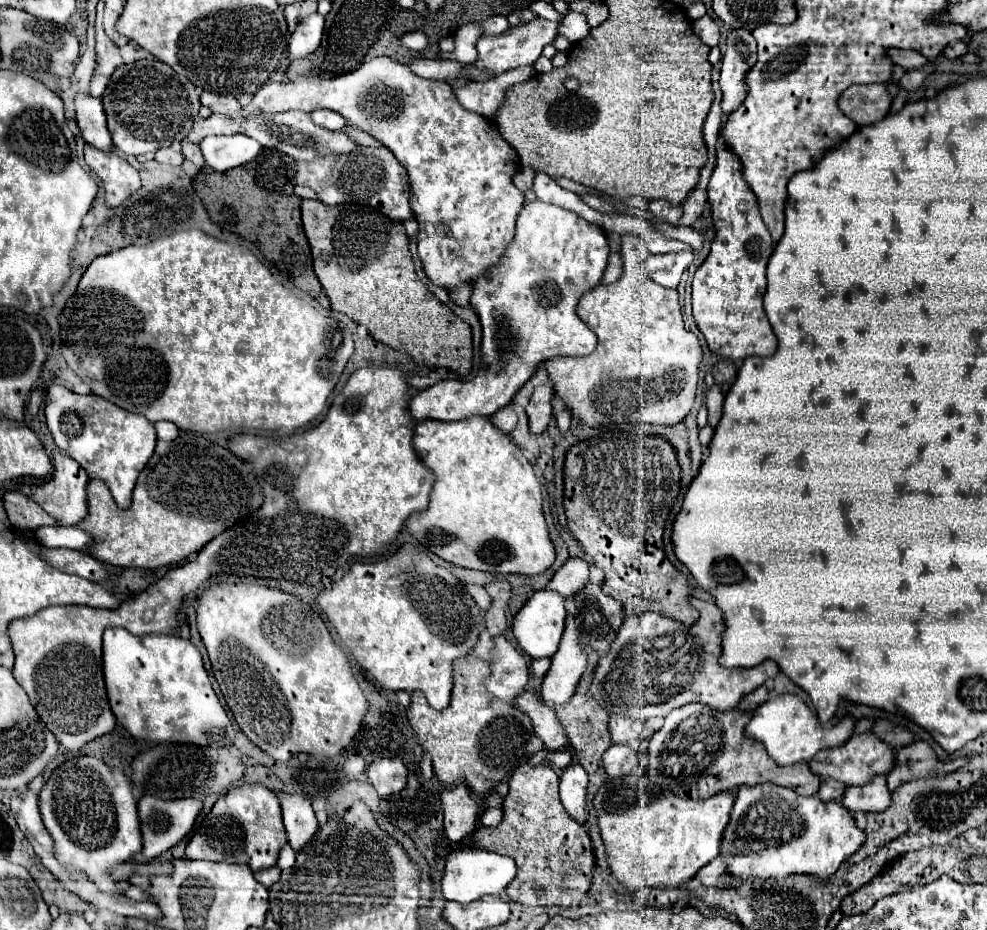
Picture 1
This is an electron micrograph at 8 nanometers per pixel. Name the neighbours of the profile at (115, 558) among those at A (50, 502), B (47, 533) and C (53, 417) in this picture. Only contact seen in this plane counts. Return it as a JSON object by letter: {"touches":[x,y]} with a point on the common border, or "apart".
{"A":{"touches":[86,502]},"B":{"touches":[87,533]},"C":{"touches":[135,482]}}

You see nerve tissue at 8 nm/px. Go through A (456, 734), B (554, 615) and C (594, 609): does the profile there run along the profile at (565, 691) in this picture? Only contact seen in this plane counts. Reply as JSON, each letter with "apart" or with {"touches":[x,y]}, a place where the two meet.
{"A":"apart","B":{"touches":[561,636]},"C":{"touches":[577,631]}}

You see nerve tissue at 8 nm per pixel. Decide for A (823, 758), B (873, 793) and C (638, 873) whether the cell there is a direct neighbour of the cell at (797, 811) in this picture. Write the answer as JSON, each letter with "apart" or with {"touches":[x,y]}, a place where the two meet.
{"A":"apart","B":{"touches":[845,808]},"C":{"touches":[726,825]}}

